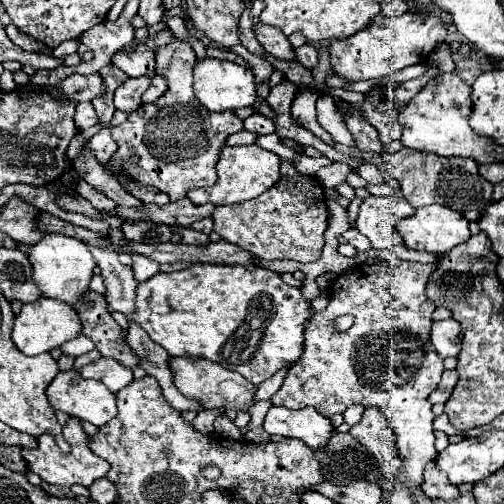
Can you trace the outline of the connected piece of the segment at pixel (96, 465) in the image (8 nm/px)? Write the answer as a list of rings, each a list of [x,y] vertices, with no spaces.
[[[70,418],[70,422],[64,426],[64,440],[70,444],[70,452],[64,454],[54,438],[50,434],[42,434],[38,438],[38,448],[36,450],[22,450],[22,456],[24,460],[28,462],[30,470],[34,474],[38,474],[44,482],[48,484],[54,484],[54,486],[74,486],[74,484],[82,484],[82,486],[90,486],[94,480],[98,478],[104,478],[106,472],[110,470],[110,464],[106,460],[102,460],[100,456],[96,456],[92,450],[90,450],[90,444],[88,444],[88,436],[84,434],[80,422],[76,418]]]

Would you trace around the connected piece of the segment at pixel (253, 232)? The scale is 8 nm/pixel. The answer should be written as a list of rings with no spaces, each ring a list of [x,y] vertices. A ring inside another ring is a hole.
[[[282,162],[280,172],[282,180],[258,198],[240,204],[218,206],[212,214],[214,231],[222,236],[222,240],[244,248],[262,260],[288,258],[296,262],[316,262],[324,246],[328,216],[324,188],[316,178],[296,172],[288,162]],[[308,196],[314,196],[314,200]]]

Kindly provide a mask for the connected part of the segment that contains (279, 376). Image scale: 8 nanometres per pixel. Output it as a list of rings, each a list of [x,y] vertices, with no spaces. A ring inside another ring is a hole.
[[[288,364],[282,372],[276,372],[270,380],[262,382],[262,386],[258,386],[258,390],[256,390],[256,400],[268,400],[268,398],[282,386],[282,380],[284,380],[286,372],[288,372],[292,366],[294,366],[294,364]]]

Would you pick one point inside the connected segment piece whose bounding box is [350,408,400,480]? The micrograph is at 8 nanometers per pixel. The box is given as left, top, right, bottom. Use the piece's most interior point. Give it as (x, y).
(373, 431)

